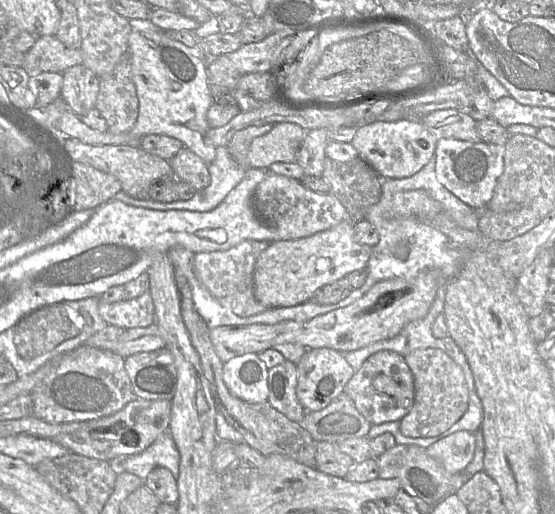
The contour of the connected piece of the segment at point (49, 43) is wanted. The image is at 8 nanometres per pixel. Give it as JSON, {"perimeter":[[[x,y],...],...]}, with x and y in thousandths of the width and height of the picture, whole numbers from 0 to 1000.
{"perimeter":[[[99,68],[68,72],[45,103],[40,132],[54,148],[74,140],[114,142],[123,132],[148,125],[144,93],[119,91]]]}

